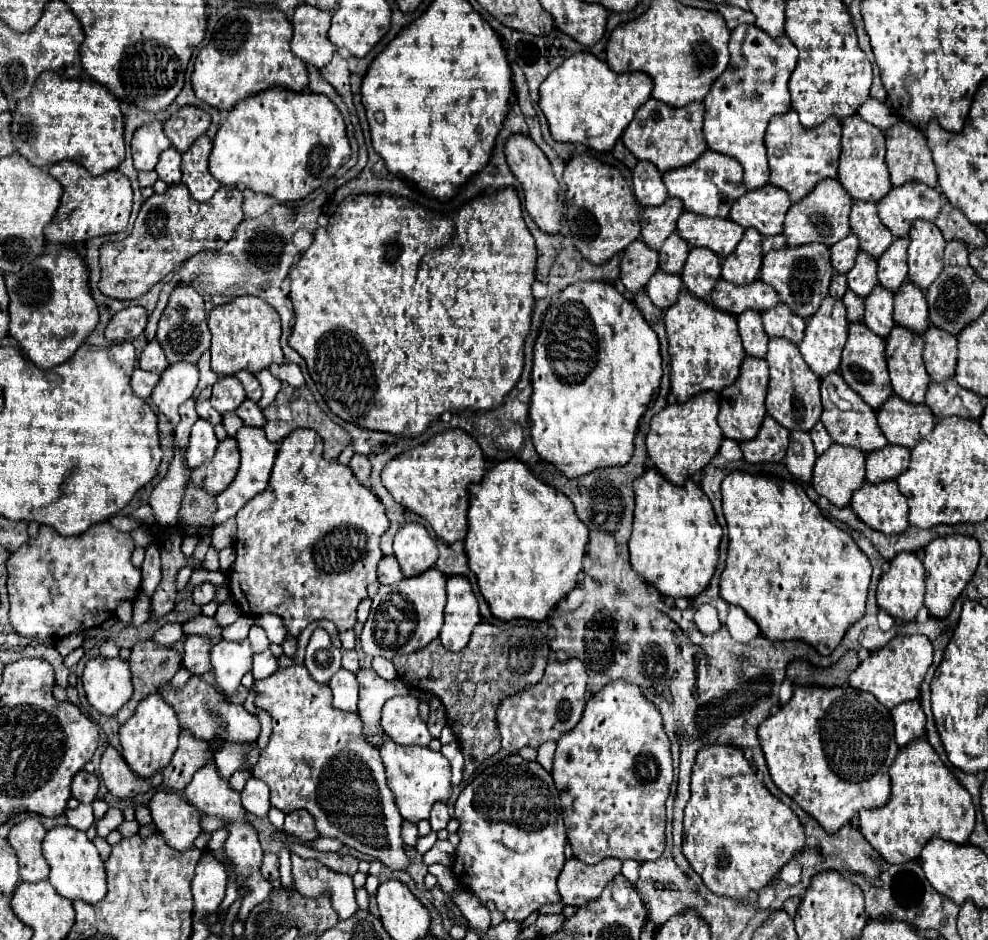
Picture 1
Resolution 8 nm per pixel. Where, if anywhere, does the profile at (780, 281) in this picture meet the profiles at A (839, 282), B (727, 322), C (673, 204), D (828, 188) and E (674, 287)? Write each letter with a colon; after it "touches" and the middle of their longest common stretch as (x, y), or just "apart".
A: touches (830, 283)
B: apart
C: apart
D: touches (807, 244)
E: apart

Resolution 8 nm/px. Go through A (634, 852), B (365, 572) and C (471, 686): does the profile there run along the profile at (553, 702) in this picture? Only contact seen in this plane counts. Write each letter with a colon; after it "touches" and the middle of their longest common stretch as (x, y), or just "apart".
A: touches (576, 723)
B: apart
C: touches (514, 695)

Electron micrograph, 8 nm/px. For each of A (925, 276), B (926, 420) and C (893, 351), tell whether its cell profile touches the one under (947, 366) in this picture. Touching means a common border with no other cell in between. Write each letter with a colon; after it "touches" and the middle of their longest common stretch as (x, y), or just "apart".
A: apart
B: apart
C: touches (923, 360)

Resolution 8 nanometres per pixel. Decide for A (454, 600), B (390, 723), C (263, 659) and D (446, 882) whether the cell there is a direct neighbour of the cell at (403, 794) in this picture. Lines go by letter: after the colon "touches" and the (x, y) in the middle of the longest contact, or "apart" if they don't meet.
A: apart
B: touches (401, 743)
C: apart
D: apart

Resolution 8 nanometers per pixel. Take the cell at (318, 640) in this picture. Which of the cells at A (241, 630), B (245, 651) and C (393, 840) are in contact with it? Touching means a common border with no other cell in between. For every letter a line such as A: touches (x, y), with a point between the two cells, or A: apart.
A: apart
B: apart
C: touches (313, 677)

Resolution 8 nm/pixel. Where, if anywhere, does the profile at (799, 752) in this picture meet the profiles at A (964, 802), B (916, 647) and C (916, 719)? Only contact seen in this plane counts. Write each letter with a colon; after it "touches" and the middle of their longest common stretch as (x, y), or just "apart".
A: touches (890, 787)
B: touches (872, 696)
C: touches (894, 730)

